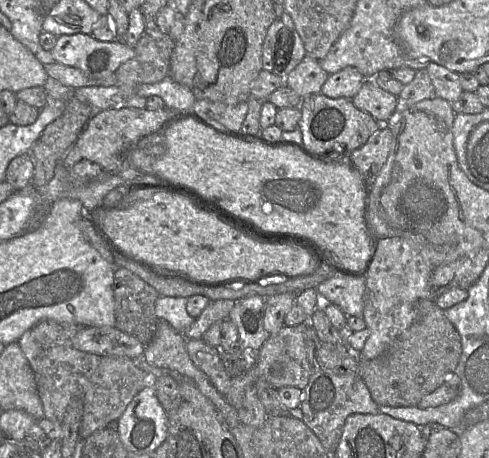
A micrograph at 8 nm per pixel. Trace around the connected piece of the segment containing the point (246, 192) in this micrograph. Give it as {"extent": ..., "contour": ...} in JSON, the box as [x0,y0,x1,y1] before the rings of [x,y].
{"extent":[152,118,376,270],"contour":[[[184,118],[162,134],[164,154],[152,165],[152,173],[212,199],[247,223],[269,233],[292,234],[314,244],[337,268],[361,270],[369,266],[376,240],[365,228],[362,207],[364,183],[361,174],[346,165],[325,164],[290,147],[273,148],[257,141],[222,133],[224,127],[211,118]]]}

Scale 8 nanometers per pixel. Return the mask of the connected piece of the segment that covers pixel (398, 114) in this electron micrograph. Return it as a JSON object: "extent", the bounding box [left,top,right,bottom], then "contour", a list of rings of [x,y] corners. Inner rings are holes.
{"extent":[385,68,435,129],"contour":[[[427,68],[417,70],[414,79],[409,84],[403,86],[403,89],[398,96],[396,110],[385,124],[393,129],[394,124],[400,121],[403,113],[407,109],[422,100],[434,96],[435,89]]]}

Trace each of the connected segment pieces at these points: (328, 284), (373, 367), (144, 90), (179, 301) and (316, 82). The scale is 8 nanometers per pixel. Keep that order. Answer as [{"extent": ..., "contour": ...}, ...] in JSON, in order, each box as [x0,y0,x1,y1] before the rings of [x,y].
[{"extent":[316,274,365,317],"contour":[[[332,274],[316,288],[324,303],[338,306],[347,317],[363,317],[365,277]]]},{"extent":[361,297,461,406],"contour":[[[425,297],[415,304],[415,320],[412,325],[393,342],[386,354],[375,359],[361,359],[361,378],[377,405],[415,406],[455,371],[461,353],[458,331],[434,299]]]},{"extent":[135,76,196,112],"contour":[[[172,76],[153,84],[141,84],[135,94],[139,97],[159,96],[166,107],[179,112],[194,112],[192,107],[196,97],[192,91],[177,82]]]},{"extent":[155,296,195,337],"contour":[[[159,296],[155,304],[155,314],[159,321],[168,322],[185,337],[195,321],[186,309],[188,298]]]},{"extent":[285,55,328,97],"contour":[[[306,55],[301,62],[285,78],[285,84],[294,90],[300,97],[320,93],[323,84],[328,77],[320,64],[309,55]]]}]

